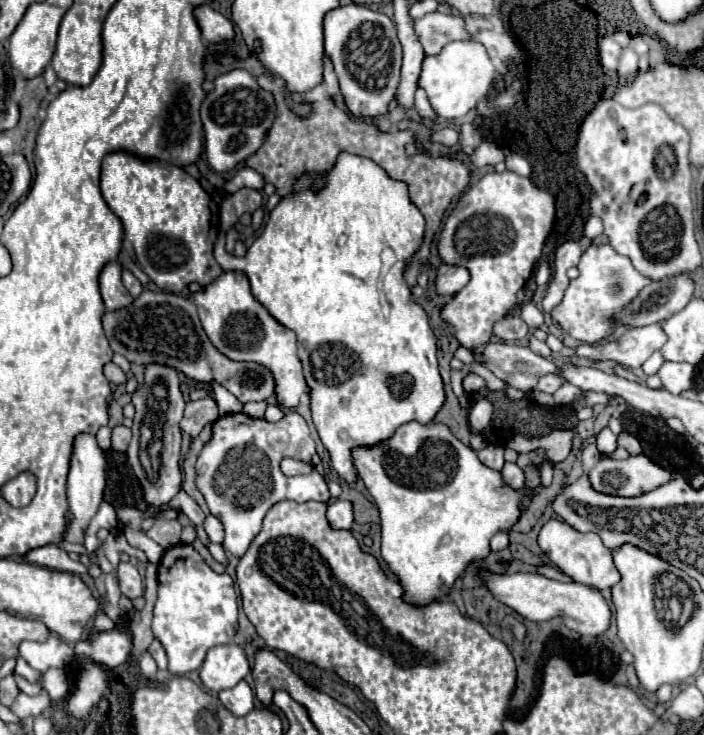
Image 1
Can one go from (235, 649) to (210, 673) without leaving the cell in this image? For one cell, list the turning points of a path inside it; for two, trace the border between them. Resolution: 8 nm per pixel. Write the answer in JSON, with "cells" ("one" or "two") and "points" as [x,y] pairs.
{"cells":"one","points":[[225,674]]}

